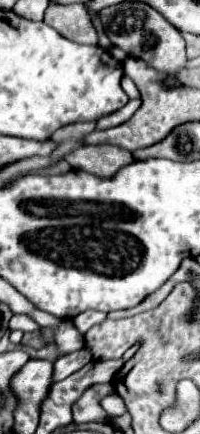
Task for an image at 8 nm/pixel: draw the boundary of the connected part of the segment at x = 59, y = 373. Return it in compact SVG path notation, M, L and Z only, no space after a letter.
M81 348L81 350L75 350L71 354L65 354L55 362L55 376L53 378L55 380L65 380L69 374L81 370L91 360L93 360L93 356L91 356L91 352L87 348Z

